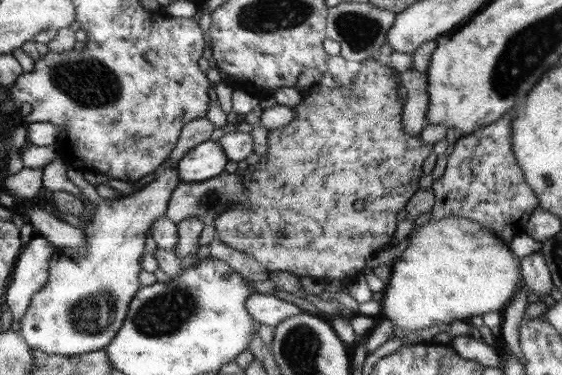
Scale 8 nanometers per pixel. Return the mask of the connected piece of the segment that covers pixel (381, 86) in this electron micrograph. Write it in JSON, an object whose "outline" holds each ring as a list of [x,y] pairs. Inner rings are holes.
{"outline":[[[377,57],[363,60],[363,70],[359,70],[357,76],[348,80],[348,83],[341,88],[330,89],[317,85],[310,91],[302,92],[301,102],[293,107],[297,111],[297,117],[281,129],[271,130],[267,142],[267,154],[261,156],[259,164],[249,165],[246,170],[237,170],[240,175],[243,187],[246,189],[248,197],[242,203],[234,203],[227,211],[218,215],[215,219],[215,231],[219,239],[225,245],[237,251],[253,255],[253,257],[270,271],[288,271],[296,275],[299,279],[303,276],[313,277],[321,282],[339,280],[348,283],[364,275],[367,259],[371,259],[381,248],[387,247],[391,243],[395,231],[397,231],[398,215],[406,203],[419,190],[417,181],[423,175],[422,167],[425,159],[433,153],[435,146],[423,143],[420,135],[412,135],[404,129],[403,109],[404,102],[399,100],[398,89],[400,87],[400,74],[395,70],[387,68],[387,63],[379,62]]]}

